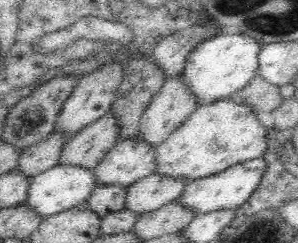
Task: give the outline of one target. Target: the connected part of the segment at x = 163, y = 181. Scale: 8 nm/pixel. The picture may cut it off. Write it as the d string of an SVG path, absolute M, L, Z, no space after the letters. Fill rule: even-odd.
M151 173L128 188L123 209L137 213L137 216L153 212L179 199L186 184L185 179Z

